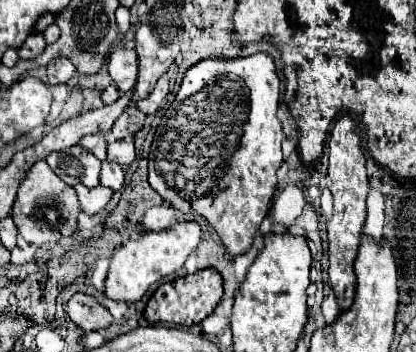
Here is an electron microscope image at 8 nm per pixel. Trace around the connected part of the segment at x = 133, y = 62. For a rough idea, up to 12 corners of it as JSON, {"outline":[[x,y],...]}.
{"outline":[[133,50],[109,54],[109,76],[121,94],[137,82]]}

